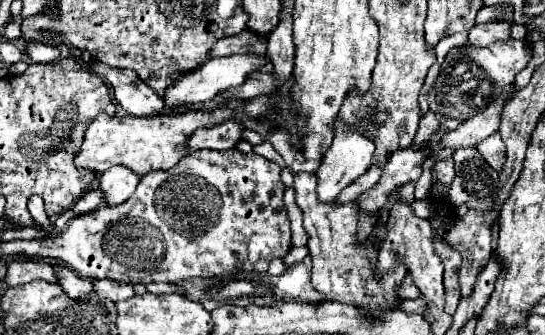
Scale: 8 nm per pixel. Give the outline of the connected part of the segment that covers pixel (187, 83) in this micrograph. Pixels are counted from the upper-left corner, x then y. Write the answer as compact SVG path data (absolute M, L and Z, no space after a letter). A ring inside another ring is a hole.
M230 55L230 57L220 57L220 59L210 59L202 65L200 71L190 73L186 77L182 77L180 81L176 81L174 85L170 85L164 91L164 103L170 109L176 109L180 105L196 105L196 103L204 103L208 99L214 99L218 93L222 93L228 87L236 87L240 83L244 83L244 79L248 77L248 73L258 71L262 65L270 63L268 57L258 57L258 55Z

